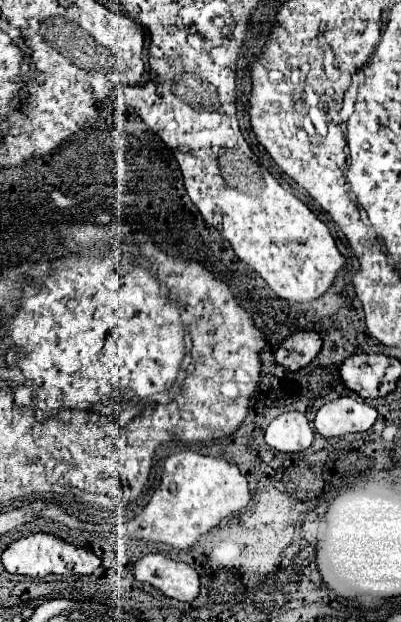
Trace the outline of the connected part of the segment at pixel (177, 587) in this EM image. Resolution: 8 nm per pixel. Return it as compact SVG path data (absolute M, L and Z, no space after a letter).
M146 554L140 558L132 574L138 582L150 584L168 598L192 602L200 592L200 580L190 564L174 562L162 554Z

